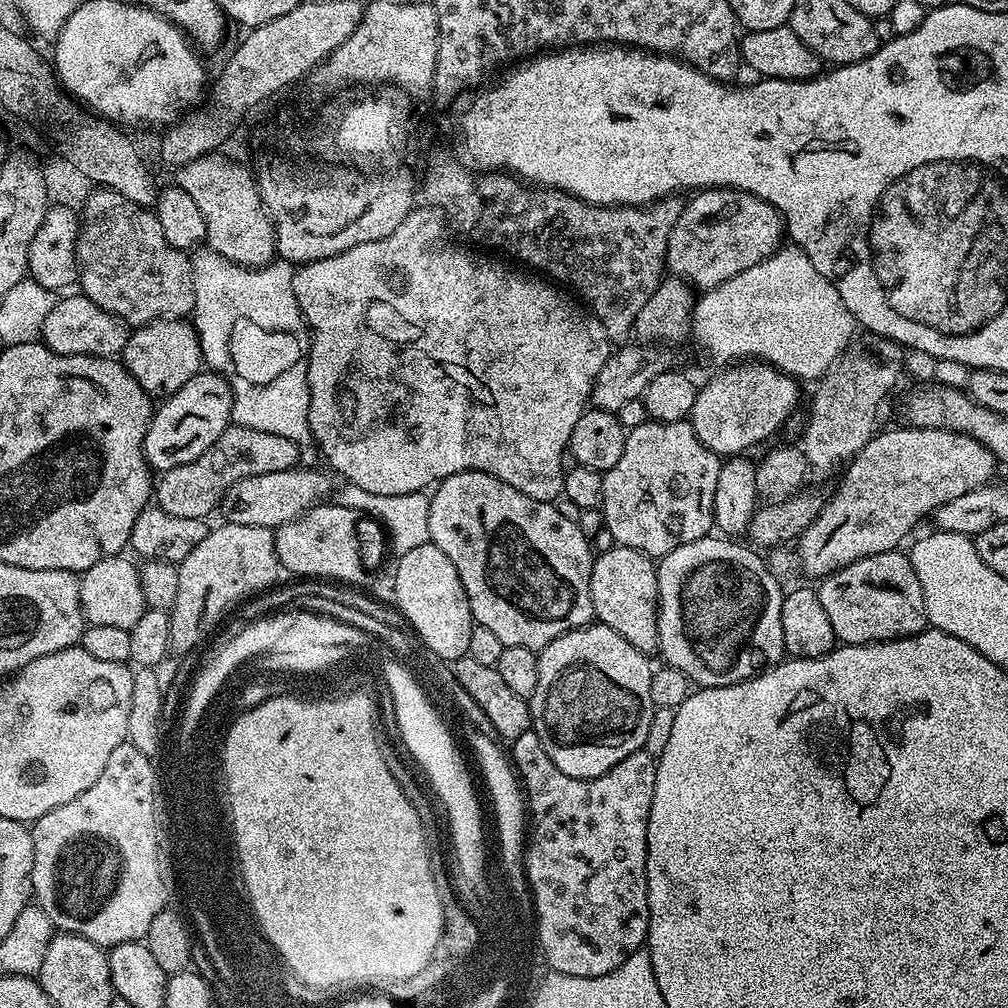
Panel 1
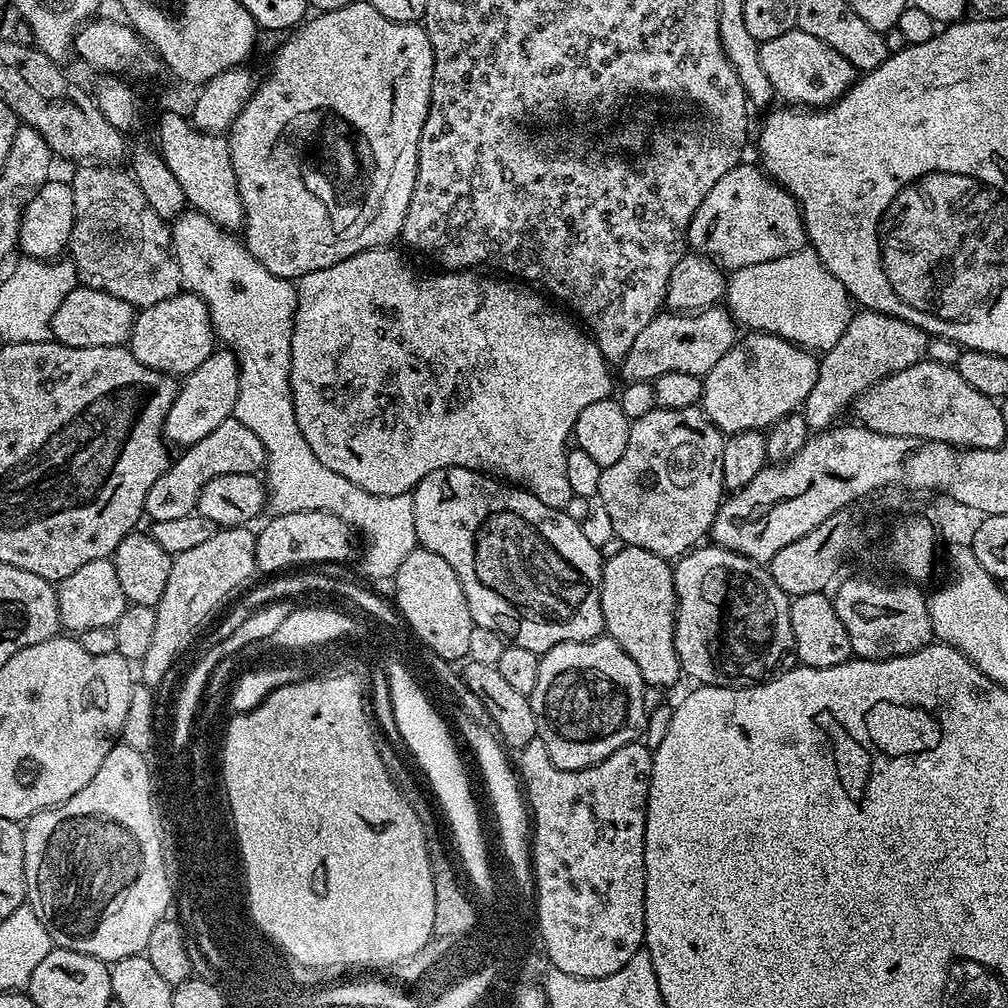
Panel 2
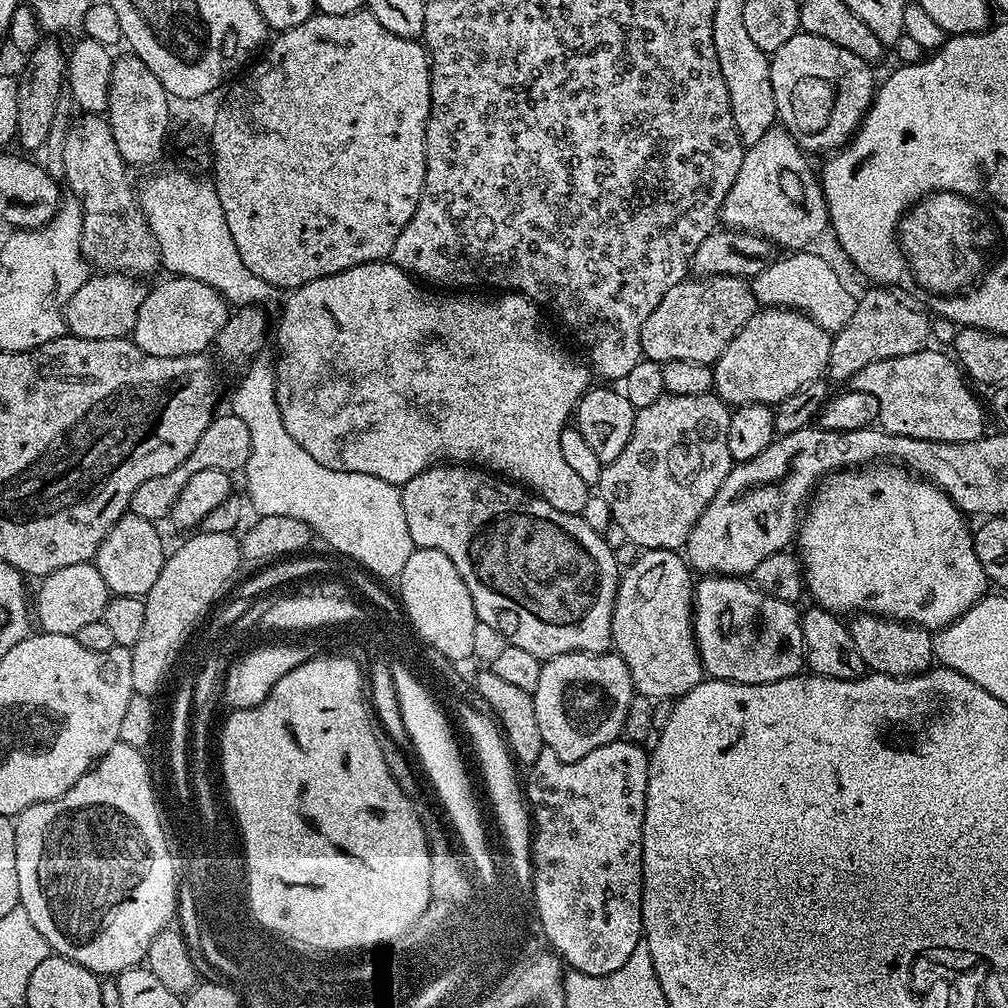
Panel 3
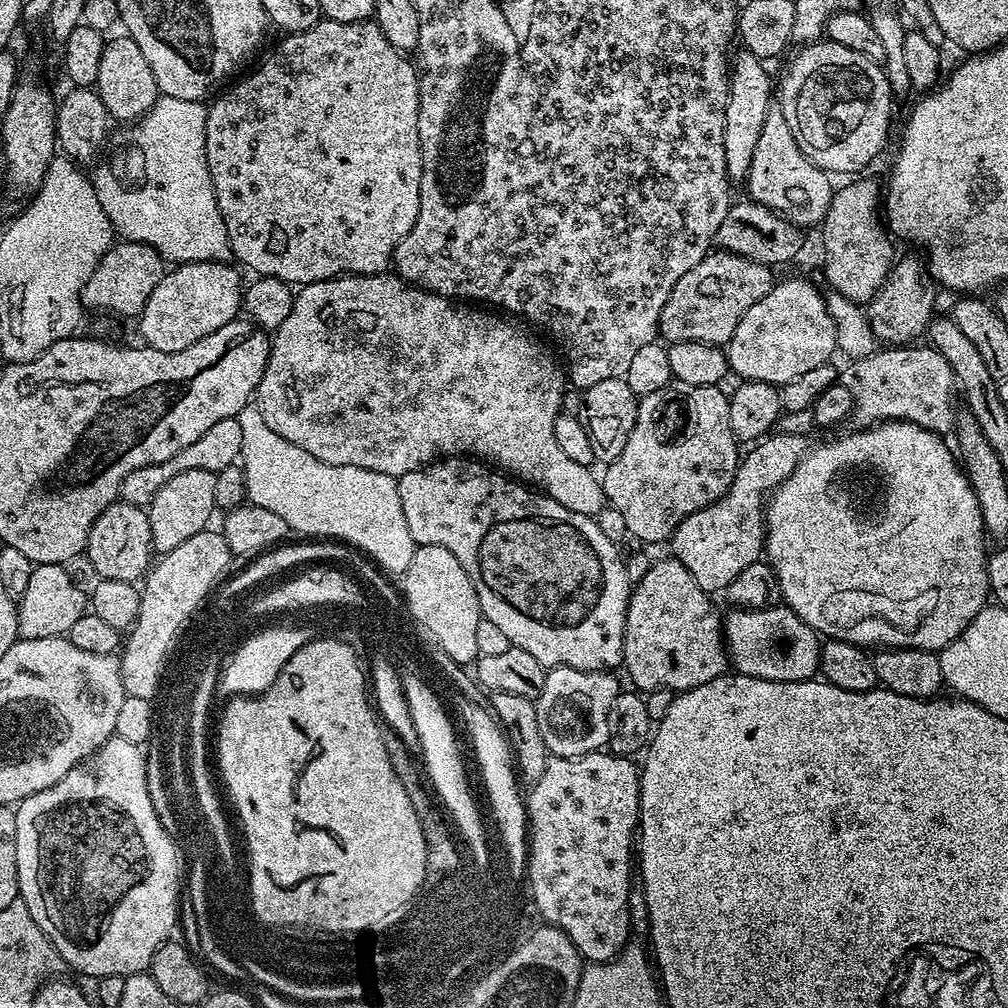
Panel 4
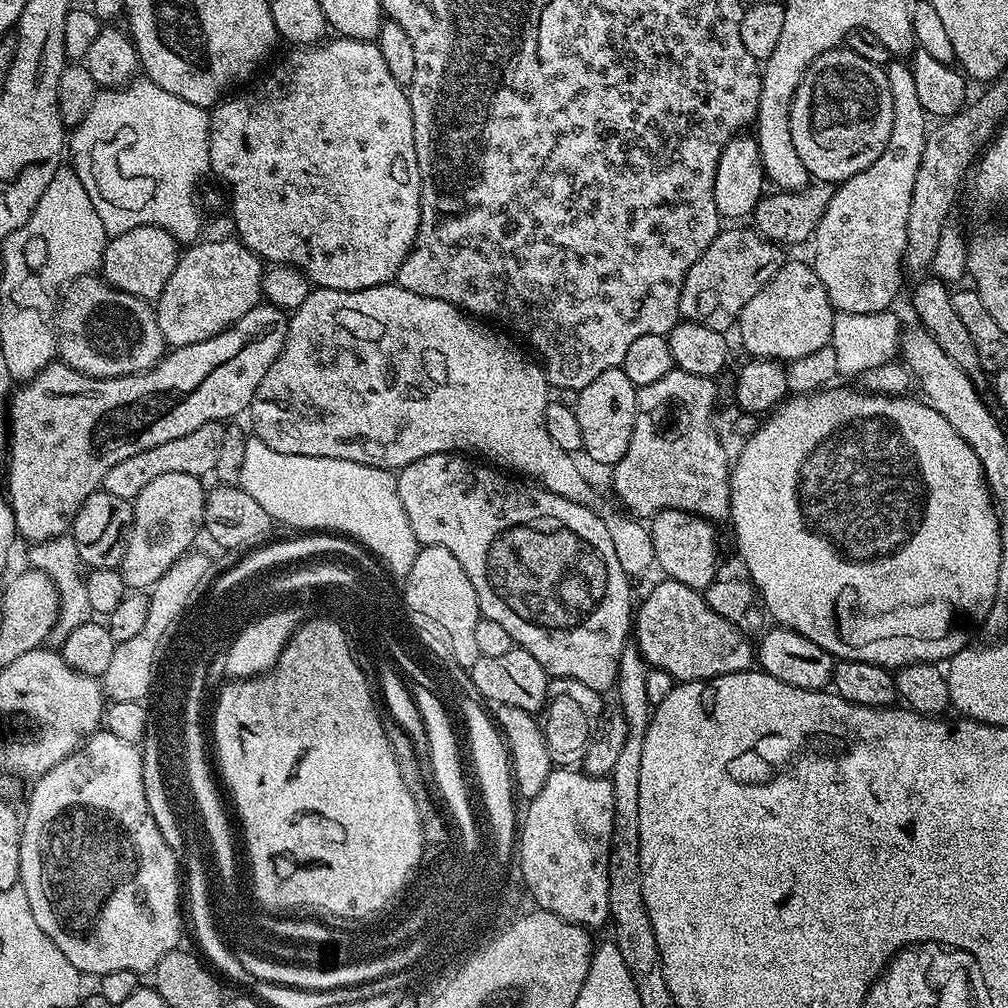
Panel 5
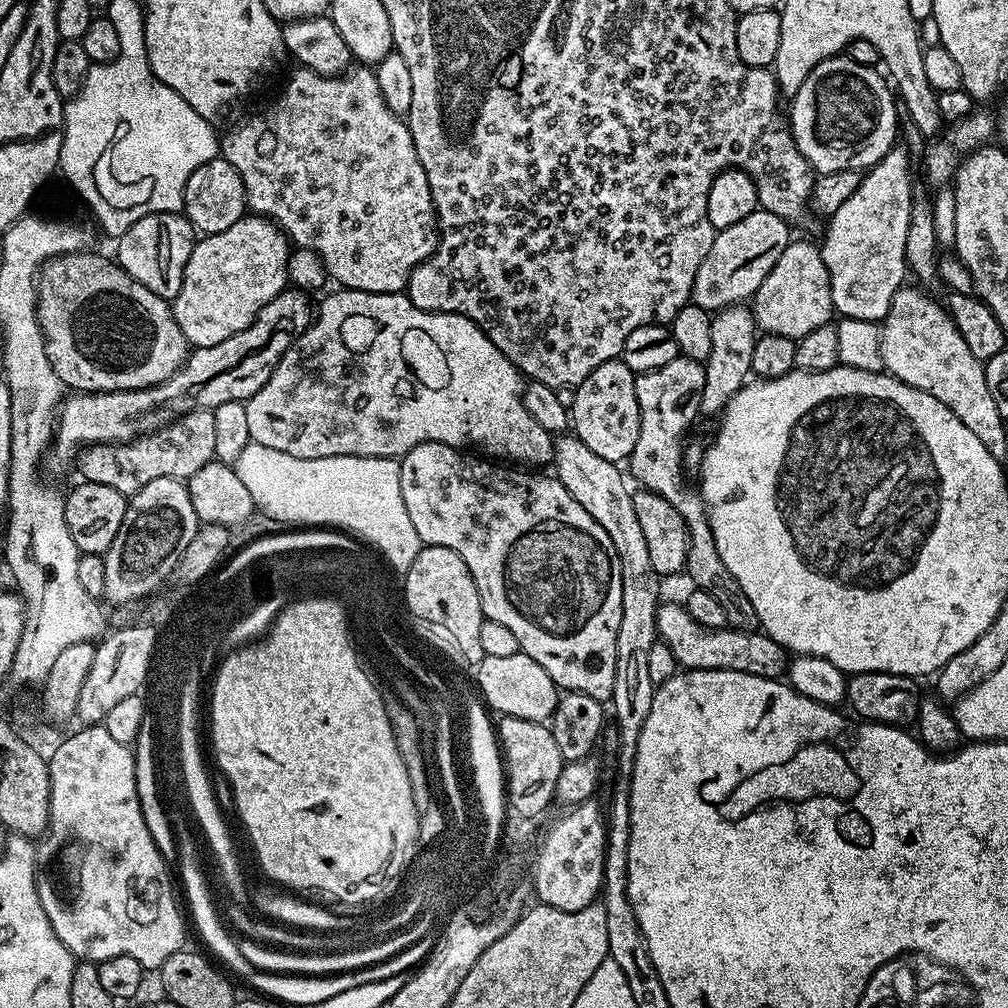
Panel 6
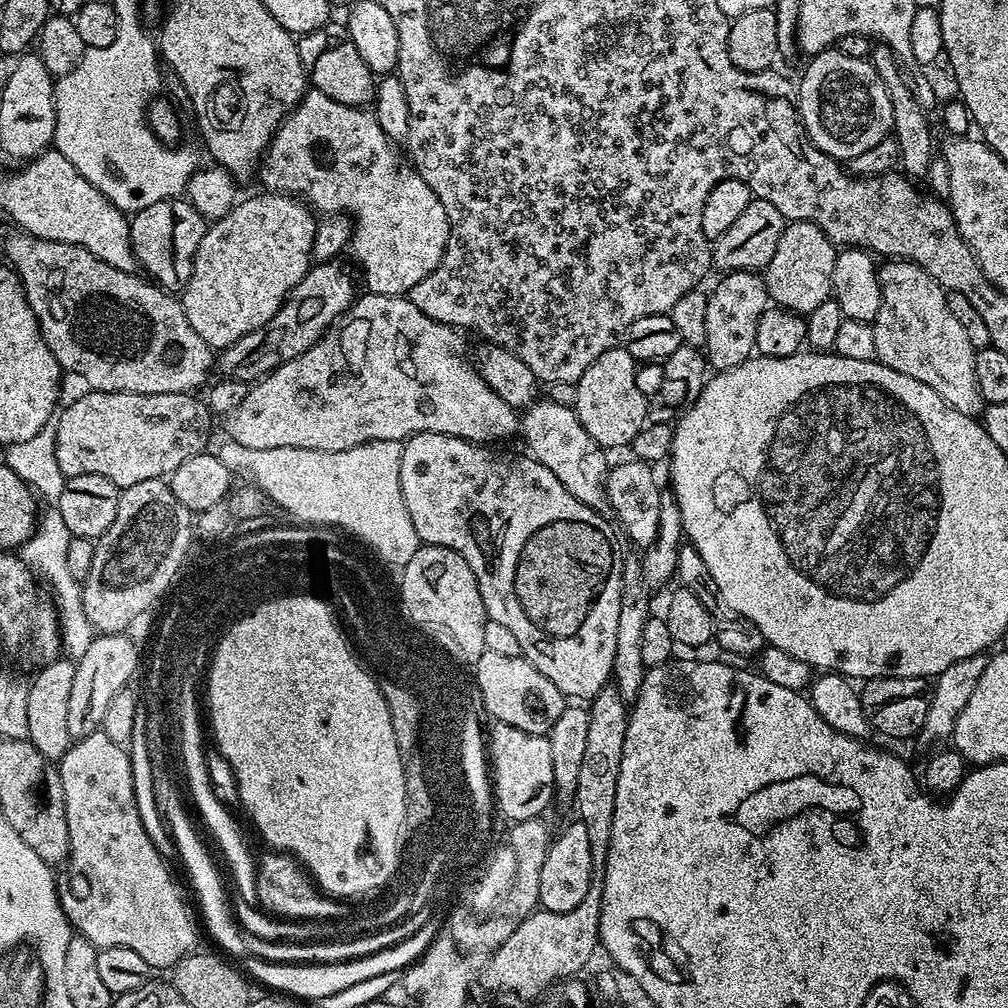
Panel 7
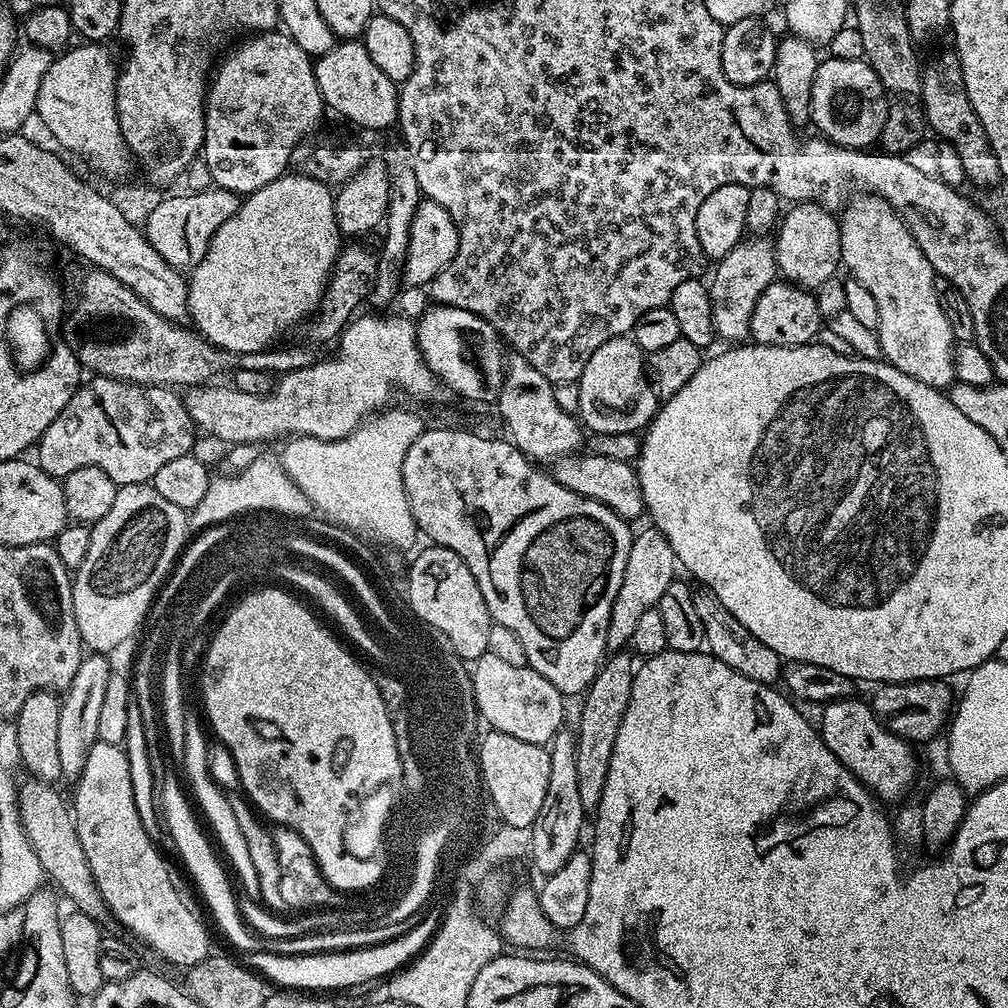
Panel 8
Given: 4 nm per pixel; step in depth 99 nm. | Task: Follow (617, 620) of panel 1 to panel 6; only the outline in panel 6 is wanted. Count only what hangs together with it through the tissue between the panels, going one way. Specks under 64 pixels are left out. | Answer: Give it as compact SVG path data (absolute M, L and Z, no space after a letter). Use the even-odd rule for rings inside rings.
M661 603L659 610L656 611L656 634L659 643L665 644L668 647L677 665L684 670L689 668L697 668L698 670L738 670L742 674L765 676L771 680L781 679L788 670L789 653L781 644L774 642L774 638L765 636L763 631L760 630L755 632L740 632L737 628L727 626L722 628L704 628L690 618L688 609L683 603Z

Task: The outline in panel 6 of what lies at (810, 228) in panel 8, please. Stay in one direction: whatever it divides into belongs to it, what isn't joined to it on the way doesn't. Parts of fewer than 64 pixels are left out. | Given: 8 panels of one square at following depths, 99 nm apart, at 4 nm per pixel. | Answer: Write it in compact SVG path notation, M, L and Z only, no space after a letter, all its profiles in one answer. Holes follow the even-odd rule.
M793 239L788 243L774 270L766 274L766 282L758 286L750 301L750 309L761 333L787 340L800 340L812 330L818 330L818 326L829 323L834 316L830 274L819 247L804 240Z

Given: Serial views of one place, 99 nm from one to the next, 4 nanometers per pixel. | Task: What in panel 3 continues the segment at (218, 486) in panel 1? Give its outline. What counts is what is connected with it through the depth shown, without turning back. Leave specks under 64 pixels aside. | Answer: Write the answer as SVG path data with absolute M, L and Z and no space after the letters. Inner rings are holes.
M225 414L217 415L206 426L202 438L198 438L198 446L190 450L186 462L174 466L170 474L158 474L158 478L149 478L147 482L142 482L138 490L130 498L128 512L138 518L146 518L153 522L167 521L172 514L172 507L186 482L194 478L194 474L199 474L202 470L222 470L229 474L236 474L236 471L247 469L250 458L250 430L246 430L246 422L242 418Z

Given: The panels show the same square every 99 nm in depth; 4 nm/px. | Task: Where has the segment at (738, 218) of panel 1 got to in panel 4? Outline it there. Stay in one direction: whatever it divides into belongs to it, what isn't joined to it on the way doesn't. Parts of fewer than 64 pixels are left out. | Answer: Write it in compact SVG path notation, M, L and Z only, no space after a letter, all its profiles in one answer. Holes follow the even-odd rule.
M769 107L766 122L762 122L762 134L758 134L758 146L754 146L754 158L750 162L746 181L747 195L757 204L766 206L780 216L785 216L790 223L808 230L811 224L819 225L823 221L826 210L830 206L834 184L828 180L831 180L829 173L817 164L811 164L806 158L806 154L802 154L802 150L794 138L794 130L790 130L790 122L786 122L786 114L782 114L779 107Z

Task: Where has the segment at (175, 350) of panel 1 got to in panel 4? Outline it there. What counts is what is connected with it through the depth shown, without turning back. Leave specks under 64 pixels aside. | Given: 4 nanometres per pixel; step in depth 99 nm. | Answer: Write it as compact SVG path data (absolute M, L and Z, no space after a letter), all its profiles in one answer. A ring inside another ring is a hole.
M207 260L178 264L165 271L139 314L140 336L144 339L141 341L163 352L186 350L186 346L194 346L206 334L214 334L214 330L222 330L222 326L237 319L242 312L242 283L232 266L228 262Z

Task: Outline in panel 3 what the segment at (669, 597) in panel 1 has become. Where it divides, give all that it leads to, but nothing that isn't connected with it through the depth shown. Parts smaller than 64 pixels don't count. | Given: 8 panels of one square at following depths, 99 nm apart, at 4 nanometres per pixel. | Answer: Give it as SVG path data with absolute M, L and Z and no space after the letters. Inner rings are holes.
M705 575L704 580L695 585L694 588L694 627L696 630L696 649L700 652L700 660L704 663L705 673L713 680L732 680L735 684L769 684L785 680L791 676L801 675L804 663L804 643L802 642L802 626L800 625L801 613L796 612L795 603L779 600L770 594L766 594L755 583L738 576L713 576Z

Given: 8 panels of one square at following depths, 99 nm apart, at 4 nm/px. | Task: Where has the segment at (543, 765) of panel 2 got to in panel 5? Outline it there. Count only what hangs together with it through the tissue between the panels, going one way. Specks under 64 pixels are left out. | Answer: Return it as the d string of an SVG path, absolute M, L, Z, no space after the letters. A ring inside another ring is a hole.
M556 766L546 778L546 786L542 786L527 804L528 813L525 816L523 813L518 828L518 870L524 875L525 886L535 900L535 907L589 930L607 925L610 920L608 863L614 834L614 786L611 779L591 776L576 766Z

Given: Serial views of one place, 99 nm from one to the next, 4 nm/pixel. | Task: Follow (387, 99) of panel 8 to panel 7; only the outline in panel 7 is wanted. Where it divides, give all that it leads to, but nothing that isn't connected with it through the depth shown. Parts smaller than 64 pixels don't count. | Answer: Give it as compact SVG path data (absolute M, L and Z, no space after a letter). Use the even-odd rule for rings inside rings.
M329 22L318 30L299 37L298 54L302 58L305 72L310 74L313 89L330 98L334 102L342 102L353 106L368 106L375 101L377 77L362 62L362 54L358 54L358 46L354 46L348 37L348 29L343 23Z

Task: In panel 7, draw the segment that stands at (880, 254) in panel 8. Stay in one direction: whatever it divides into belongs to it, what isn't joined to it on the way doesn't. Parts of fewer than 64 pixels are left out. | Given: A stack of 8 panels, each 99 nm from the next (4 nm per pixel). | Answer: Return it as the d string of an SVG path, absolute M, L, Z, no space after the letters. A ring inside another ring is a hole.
M889 259L879 265L882 306L872 321L876 359L930 386L954 410L976 418L983 413L986 401L980 397L978 378L974 374L976 349L970 346L966 330L950 314L946 290L926 270L910 260Z

